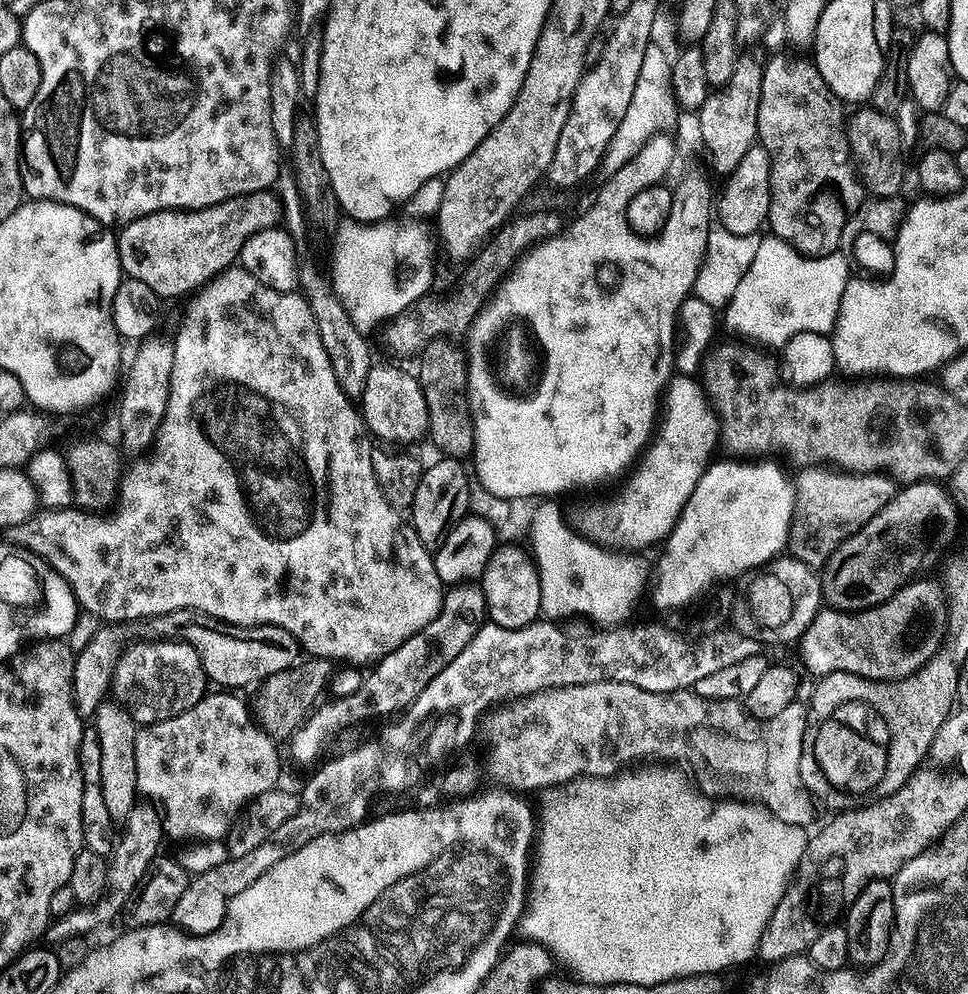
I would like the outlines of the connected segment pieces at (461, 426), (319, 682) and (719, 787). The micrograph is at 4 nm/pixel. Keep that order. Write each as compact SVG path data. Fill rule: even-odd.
M441 338L432 340L419 353L420 372L418 379L420 389L426 398L426 414L428 415L427 439L432 439L432 444L437 448L437 453L453 460L463 461L471 457L474 446L474 426L472 425L472 405L468 395L468 358L463 347L456 345L457 341L452 338Z
M308 658L305 661L304 665L301 663L299 666L293 666L266 677L259 685L260 693L256 696L256 704L254 703L254 716L260 726L264 727L277 742L287 741L293 736L296 728L316 708L318 701L324 696L323 692L326 692L335 675L336 666L331 660Z
M599 680L593 684L575 684L574 686L566 686L565 688L545 688L543 692L533 692L531 696L526 696L517 699L515 703L511 705L512 708L508 712L508 717L500 724L500 733L496 736L496 745L492 748L492 768L490 764L490 772L497 776L497 781L507 782L509 785L515 786L517 789L520 788L548 788L551 784L564 784L567 785L569 782L575 781L577 777L580 778L607 778L610 776L617 775L621 770L631 769L634 764L638 763L639 760L673 760L673 765L680 766L678 764L685 764L689 768L687 771L690 773L691 779L694 781L697 788L706 796L713 798L719 798L720 800L739 800L741 802L747 802L750 804L760 804L766 810L770 810L770 814L774 814L774 818L778 818L782 822L787 824L798 824L801 826L808 826L808 823L812 820L812 807L814 807L814 801L812 799L812 794L809 792L805 784L800 783L800 743L804 737L804 725L806 723L805 713L802 711L801 705L794 702L790 706L786 706L786 710L782 710L782 714L778 714L775 718L770 718L769 720L754 720L748 715L744 710L743 703L740 700L704 700L698 693L694 690L685 690L683 692L655 692L654 690L642 690L638 686L630 686L630 682L614 682L613 680Z

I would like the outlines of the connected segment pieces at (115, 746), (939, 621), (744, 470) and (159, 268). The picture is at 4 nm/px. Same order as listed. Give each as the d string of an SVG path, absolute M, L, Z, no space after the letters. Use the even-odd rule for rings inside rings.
M105 698L98 705L94 723L98 746L102 746L102 798L106 798L106 810L110 810L112 819L124 822L138 804L138 762L134 762L138 725L135 718L112 698Z
M913 579L898 589L886 602L862 612L841 612L831 606L821 607L798 641L800 656L813 677L835 672L849 672L867 680L901 680L914 674L927 662L944 641L948 632L948 593L943 583Z
M772 458L728 459L732 460L717 459L709 464L702 478L698 478L694 494L686 498L674 530L670 530L667 540L659 549L660 557L656 560L656 566L654 562L654 579L650 584L652 604L656 608L684 608L691 600L698 599L707 588L759 570L785 551L796 501L793 477L787 476L774 461L768 460Z
M275 191L255 192L226 202L218 202L205 208L190 208L170 212L155 212L123 225L116 236L116 249L120 259L121 273L129 280L146 282L150 290L161 298L184 296L204 288L209 281L225 269L233 267L240 259L244 243L254 234L267 228L277 227L281 223L279 197Z

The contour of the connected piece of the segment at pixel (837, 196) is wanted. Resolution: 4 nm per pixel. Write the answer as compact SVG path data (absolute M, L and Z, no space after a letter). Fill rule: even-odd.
M772 56L762 64L762 92L758 102L758 130L756 139L758 143L766 149L772 156L772 165L770 166L770 210L768 211L767 227L771 235L785 240L792 248L804 253L805 256L822 256L830 252L835 252L841 247L840 240L844 236L844 223L850 218L850 209L855 210L864 203L866 199L866 189L854 167L852 151L848 145L848 129L846 127L846 105L844 101L839 100L826 86L822 74L818 74L815 63L804 56Z

